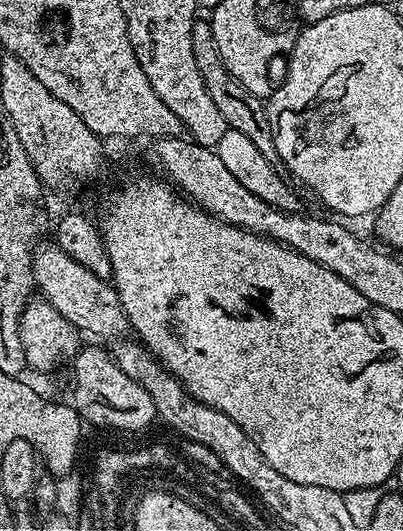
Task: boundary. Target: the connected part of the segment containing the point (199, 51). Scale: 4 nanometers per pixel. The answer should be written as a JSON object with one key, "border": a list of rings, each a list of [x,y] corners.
{"border":[[[197,20],[192,25],[192,43],[194,44],[194,60],[198,63],[198,72],[202,72],[206,92],[210,92],[210,100],[214,100],[218,112],[222,112],[228,129],[234,132],[243,132],[261,150],[262,156],[266,156],[266,160],[279,163],[280,157],[274,144],[276,131],[273,130],[268,119],[265,99],[254,96],[254,92],[242,88],[242,84],[238,84],[230,76],[226,64],[222,64],[222,56],[218,53],[218,44],[214,41],[211,21]]]}

